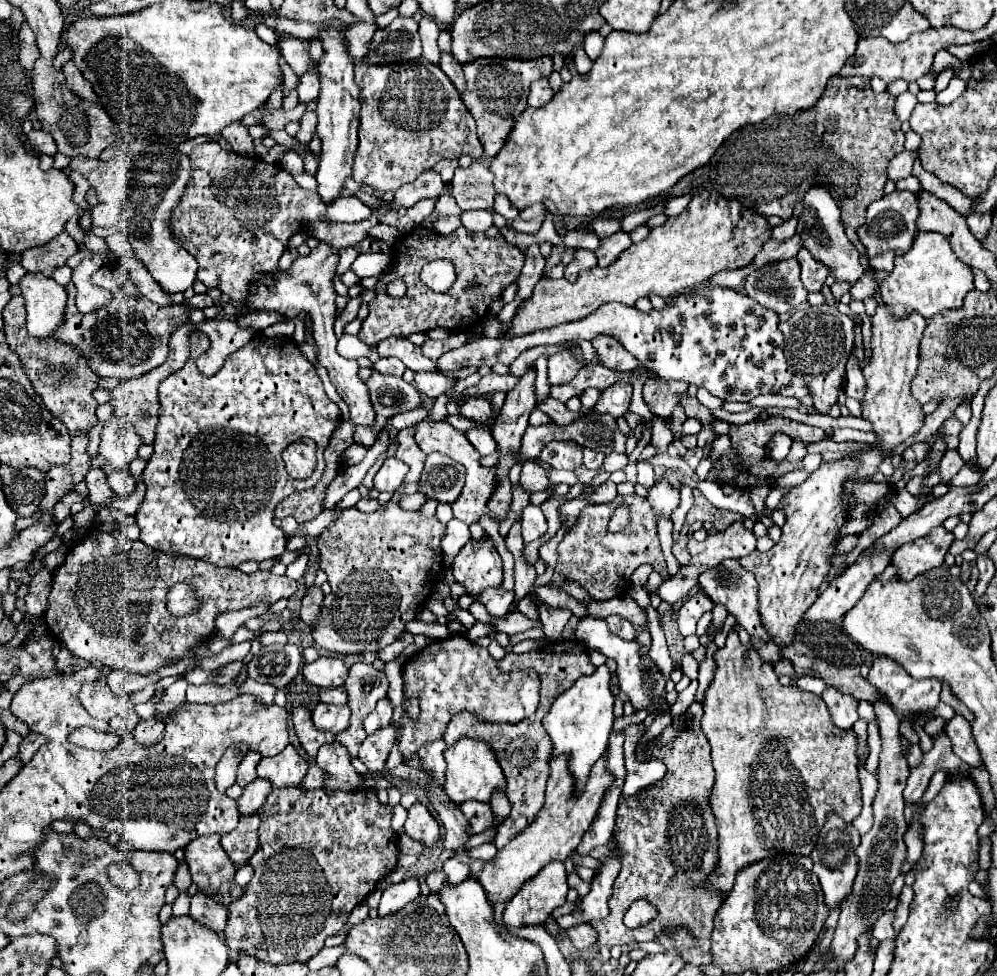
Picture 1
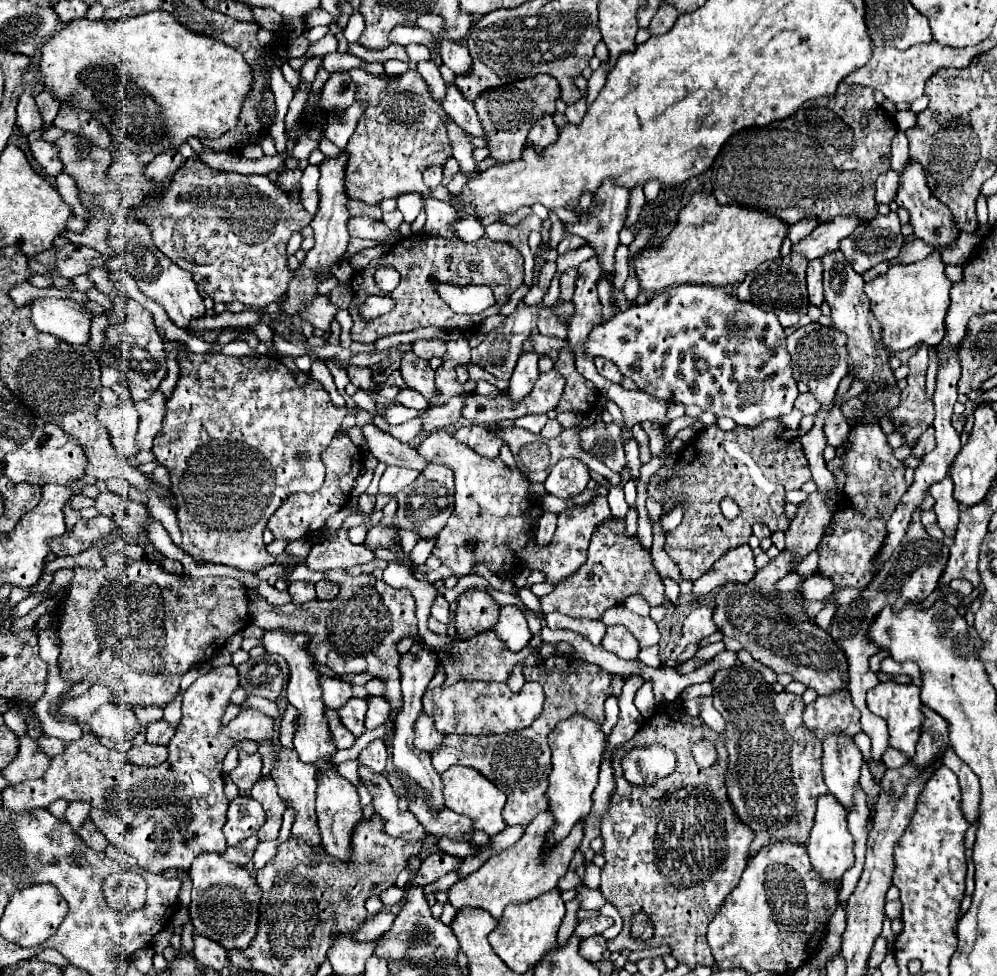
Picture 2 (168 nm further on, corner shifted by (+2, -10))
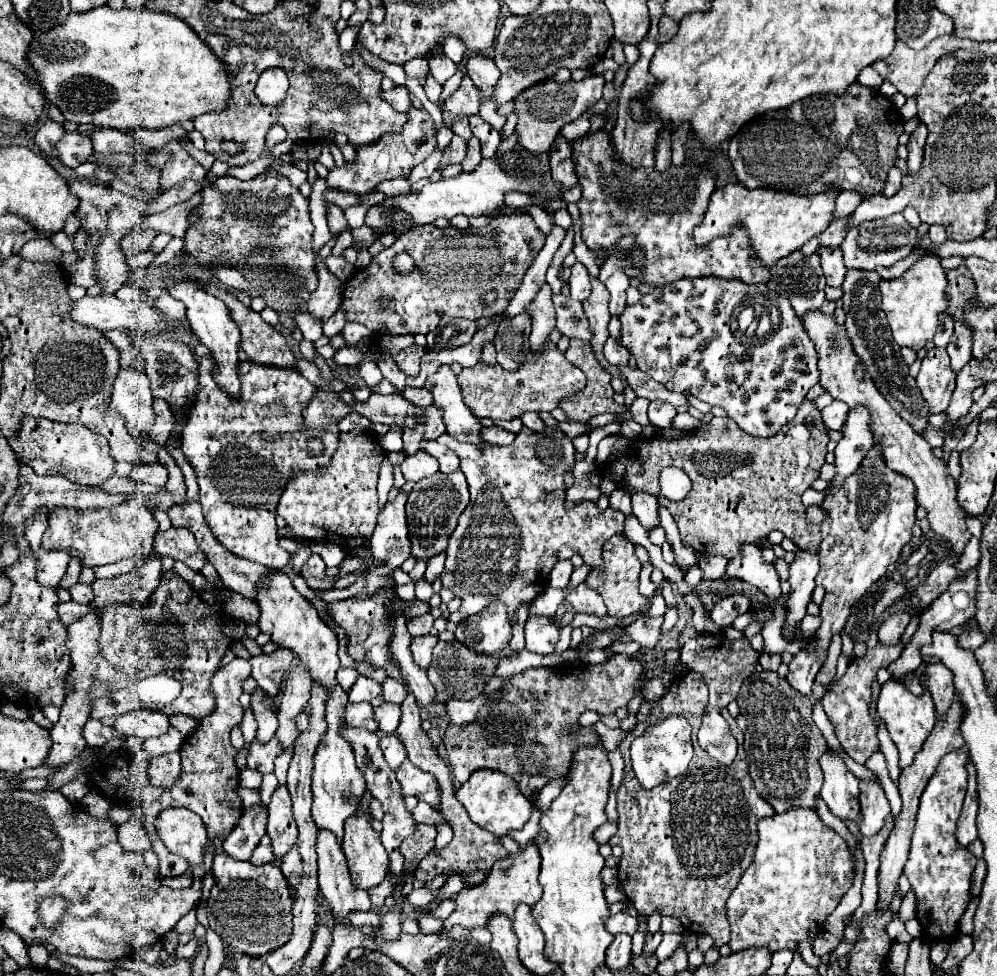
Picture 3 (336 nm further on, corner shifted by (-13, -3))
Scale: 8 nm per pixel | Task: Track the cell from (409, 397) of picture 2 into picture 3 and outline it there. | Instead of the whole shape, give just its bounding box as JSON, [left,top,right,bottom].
[403,387,433,407]

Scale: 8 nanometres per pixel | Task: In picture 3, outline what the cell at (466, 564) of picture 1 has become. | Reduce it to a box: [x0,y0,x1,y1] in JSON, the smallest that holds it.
[455,604,511,653]

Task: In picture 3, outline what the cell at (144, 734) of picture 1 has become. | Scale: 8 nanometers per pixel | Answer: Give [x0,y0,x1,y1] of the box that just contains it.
[149,751,181,787]

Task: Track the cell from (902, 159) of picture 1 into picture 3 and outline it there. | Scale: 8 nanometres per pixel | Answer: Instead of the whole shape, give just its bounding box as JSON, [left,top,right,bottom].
[883,167,903,197]

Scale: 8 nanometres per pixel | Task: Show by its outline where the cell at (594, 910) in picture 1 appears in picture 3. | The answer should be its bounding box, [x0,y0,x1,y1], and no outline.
[605,913,637,935]

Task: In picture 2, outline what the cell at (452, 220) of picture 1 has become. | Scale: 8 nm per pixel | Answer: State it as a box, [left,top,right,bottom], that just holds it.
[424,196,456,238]

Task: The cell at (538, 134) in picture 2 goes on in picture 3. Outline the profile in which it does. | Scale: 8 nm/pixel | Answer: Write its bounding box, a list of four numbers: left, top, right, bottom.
[547,133,577,189]

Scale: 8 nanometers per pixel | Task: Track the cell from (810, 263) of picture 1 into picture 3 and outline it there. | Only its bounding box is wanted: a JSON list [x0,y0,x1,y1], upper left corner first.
[817,247,845,287]

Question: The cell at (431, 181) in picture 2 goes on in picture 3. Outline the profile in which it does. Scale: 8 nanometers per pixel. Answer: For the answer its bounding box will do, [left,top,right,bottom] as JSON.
[439,137,467,171]

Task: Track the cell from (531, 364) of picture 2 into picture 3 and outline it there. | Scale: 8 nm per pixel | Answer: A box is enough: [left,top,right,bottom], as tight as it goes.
[525,283,555,353]

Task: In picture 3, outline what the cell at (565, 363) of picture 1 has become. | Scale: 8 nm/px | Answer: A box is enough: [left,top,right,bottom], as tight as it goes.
[457,341,585,419]

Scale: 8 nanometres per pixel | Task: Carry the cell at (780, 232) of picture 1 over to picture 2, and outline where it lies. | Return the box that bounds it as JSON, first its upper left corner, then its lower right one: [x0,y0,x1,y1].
[788,218,820,244]

